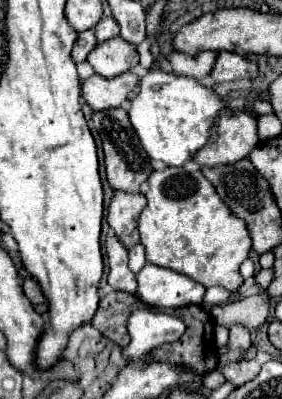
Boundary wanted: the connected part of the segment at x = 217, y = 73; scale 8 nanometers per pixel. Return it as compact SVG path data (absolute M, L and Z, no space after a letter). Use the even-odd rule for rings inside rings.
M218 52L218 58L216 58L216 64L210 72L210 80L220 84L220 82L232 82L232 80L238 80L238 78L256 78L258 76L258 66L256 62L236 54L236 52Z

